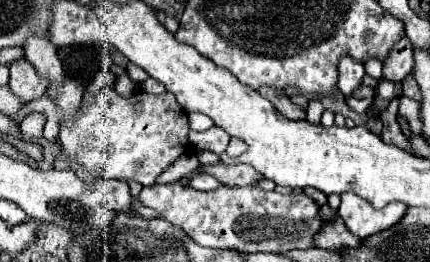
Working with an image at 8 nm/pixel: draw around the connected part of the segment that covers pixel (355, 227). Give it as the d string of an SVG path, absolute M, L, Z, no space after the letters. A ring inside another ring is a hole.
M343 192L341 206L337 212L345 220L351 234L359 238L367 238L371 234L377 234L397 224L405 214L405 210L407 210L407 204L403 202L391 202L381 210L375 210L367 200L359 198L357 194Z

